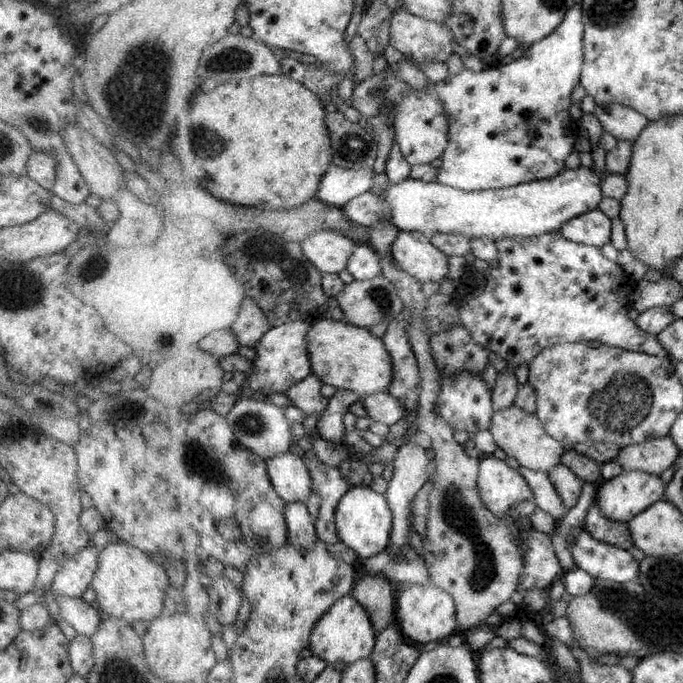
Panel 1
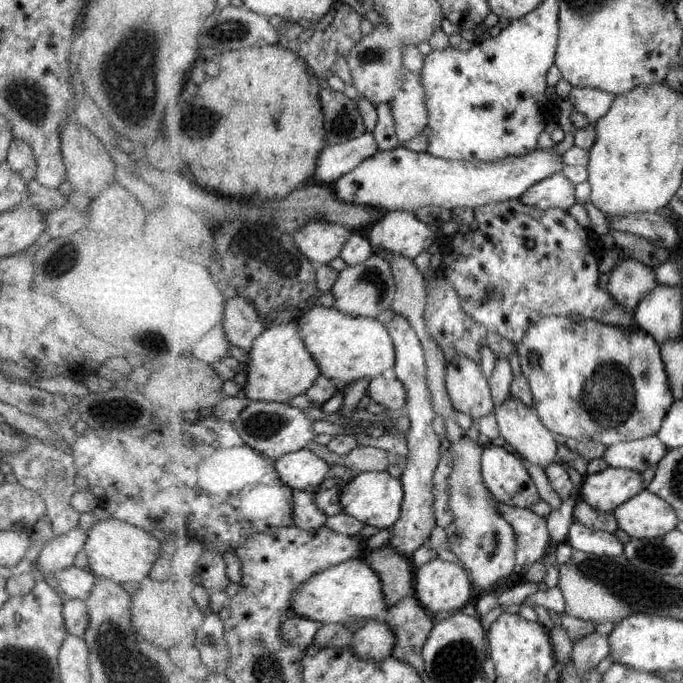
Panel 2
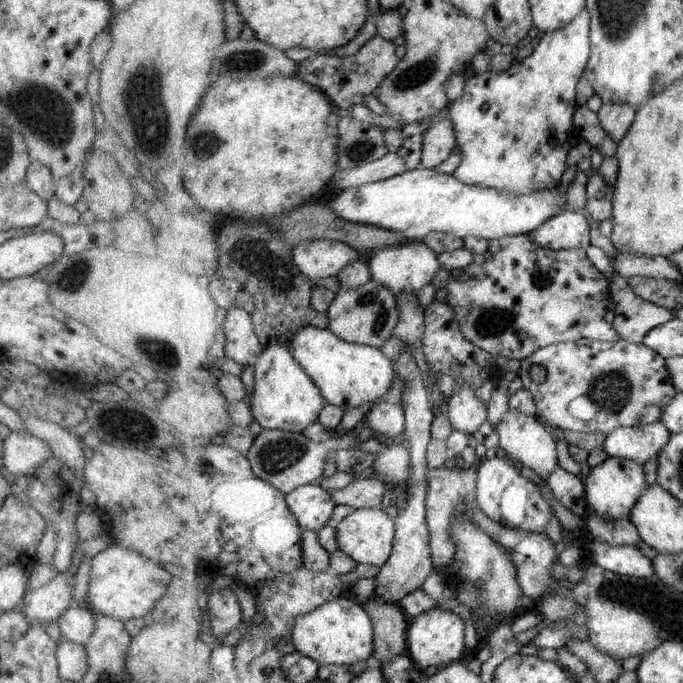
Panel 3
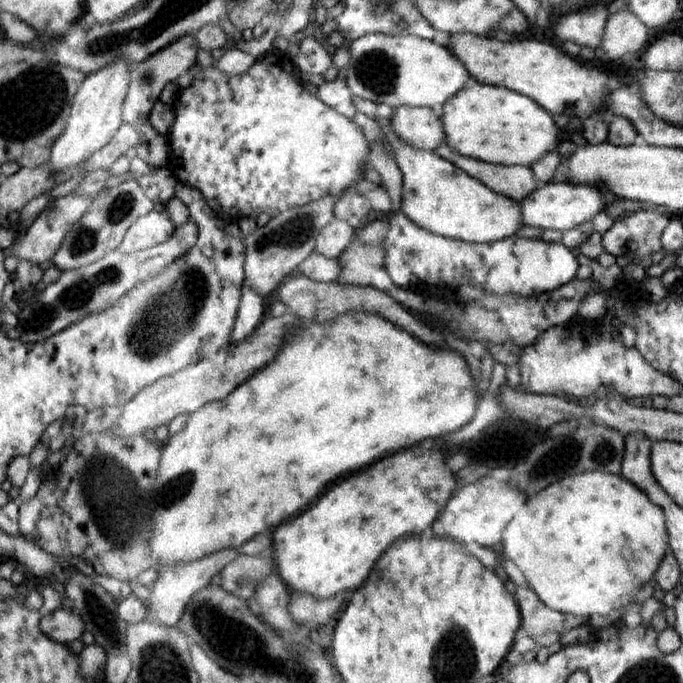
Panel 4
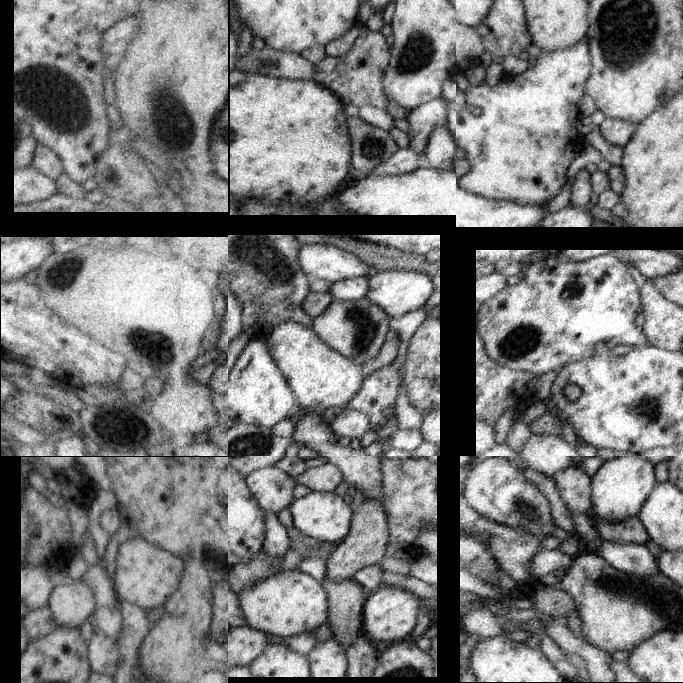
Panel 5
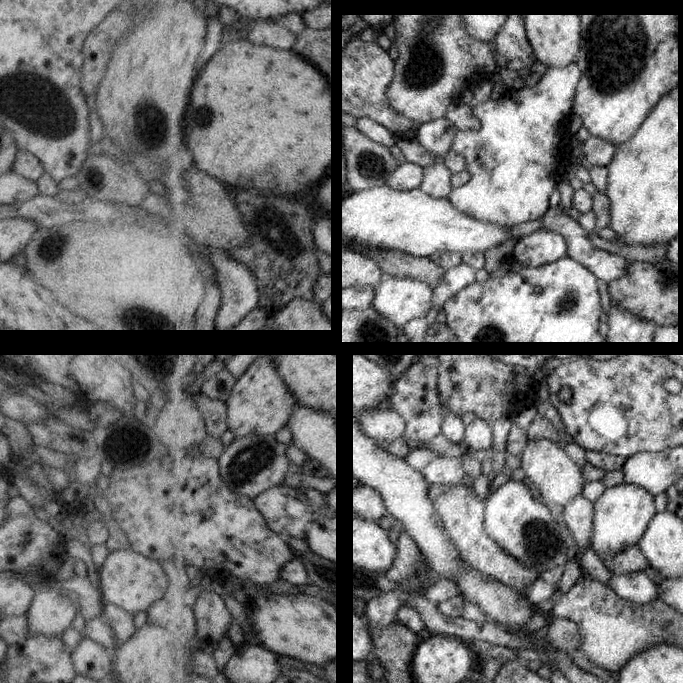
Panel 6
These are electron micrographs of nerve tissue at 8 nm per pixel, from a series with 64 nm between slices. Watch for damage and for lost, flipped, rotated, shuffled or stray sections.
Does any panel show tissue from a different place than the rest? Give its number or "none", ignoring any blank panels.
4

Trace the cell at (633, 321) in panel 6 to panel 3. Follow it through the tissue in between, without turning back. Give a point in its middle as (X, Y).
(635, 318)

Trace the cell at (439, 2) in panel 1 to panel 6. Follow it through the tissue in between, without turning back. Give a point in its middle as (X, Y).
(484, 20)

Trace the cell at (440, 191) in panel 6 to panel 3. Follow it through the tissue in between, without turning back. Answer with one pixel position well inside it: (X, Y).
(441, 140)

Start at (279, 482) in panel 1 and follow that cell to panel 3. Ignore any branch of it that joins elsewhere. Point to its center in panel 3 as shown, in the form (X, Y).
(314, 508)

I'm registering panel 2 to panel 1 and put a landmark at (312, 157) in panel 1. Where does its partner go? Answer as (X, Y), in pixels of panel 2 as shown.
(301, 133)

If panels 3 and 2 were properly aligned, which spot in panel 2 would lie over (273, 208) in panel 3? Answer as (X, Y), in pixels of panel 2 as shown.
(277, 193)

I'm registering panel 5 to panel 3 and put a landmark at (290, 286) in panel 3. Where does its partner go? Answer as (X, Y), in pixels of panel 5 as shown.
(289, 282)

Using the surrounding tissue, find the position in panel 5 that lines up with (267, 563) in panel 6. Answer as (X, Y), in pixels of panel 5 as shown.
(250, 544)

